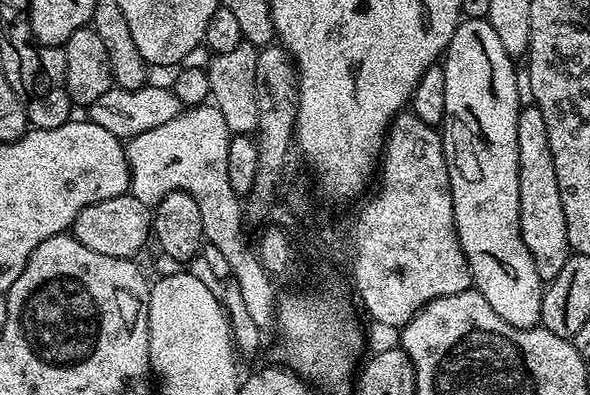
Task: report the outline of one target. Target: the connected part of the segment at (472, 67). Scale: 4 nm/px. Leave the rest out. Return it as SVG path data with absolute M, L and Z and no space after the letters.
M464 19L454 31L450 39L447 50L442 58L444 74L446 75L446 115L442 126L442 136L444 139L444 158L448 164L448 178L450 179L450 189L452 190L452 207L454 209L454 223L456 224L456 234L460 240L462 251L468 260L468 270L472 272L472 285L476 292L494 307L494 311L506 323L510 323L516 329L535 329L540 325L540 294L542 292L542 282L538 271L534 267L534 259L526 247L526 243L520 238L520 172L518 171L518 115L522 108L520 101L520 89L516 86L516 69L513 58L509 57L506 49L502 47L502 42L498 40L498 34L491 27L487 19Z

